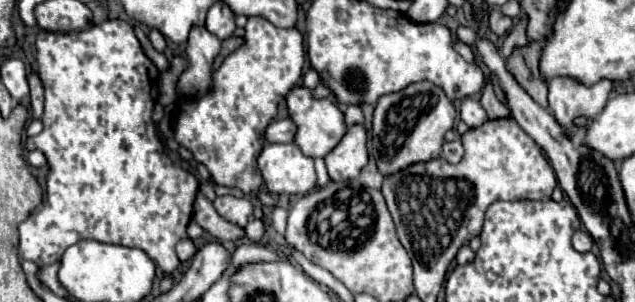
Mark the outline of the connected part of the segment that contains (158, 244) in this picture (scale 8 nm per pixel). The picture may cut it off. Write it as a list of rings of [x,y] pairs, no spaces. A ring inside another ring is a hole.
[[[105,20],[101,24],[95,24],[87,30],[79,30],[79,32],[69,32],[69,34],[63,34],[63,32],[45,32],[41,30],[39,36],[37,36],[37,74],[41,78],[41,84],[45,88],[45,112],[43,112],[43,132],[33,136],[33,138],[27,138],[27,150],[41,150],[47,158],[47,164],[49,172],[46,179],[46,193],[43,199],[43,203],[29,216],[29,220],[21,222],[19,224],[19,256],[23,260],[31,260],[39,266],[43,264],[53,264],[53,262],[59,262],[63,252],[73,246],[75,242],[83,240],[83,238],[91,238],[91,240],[97,240],[97,242],[103,242],[103,244],[119,244],[119,246],[129,246],[129,248],[141,248],[147,252],[147,256],[165,272],[165,274],[171,274],[177,266],[179,266],[179,258],[175,254],[175,244],[179,240],[185,240],[187,238],[187,224],[193,216],[193,202],[195,202],[195,194],[199,190],[199,180],[195,174],[175,166],[167,152],[165,152],[165,146],[157,134],[157,126],[153,124],[151,120],[151,112],[153,112],[153,106],[155,106],[155,100],[157,100],[157,78],[159,78],[159,70],[155,68],[155,64],[145,56],[135,32],[133,32],[133,26],[123,22],[123,20]]]

